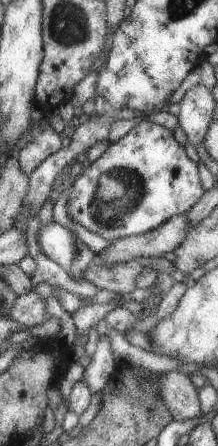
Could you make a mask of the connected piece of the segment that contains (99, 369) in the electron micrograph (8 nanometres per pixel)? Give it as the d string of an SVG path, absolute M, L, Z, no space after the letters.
M108 333L99 337L91 354L89 364L83 368L80 379L87 383L89 391L93 394L100 391L115 368Z

